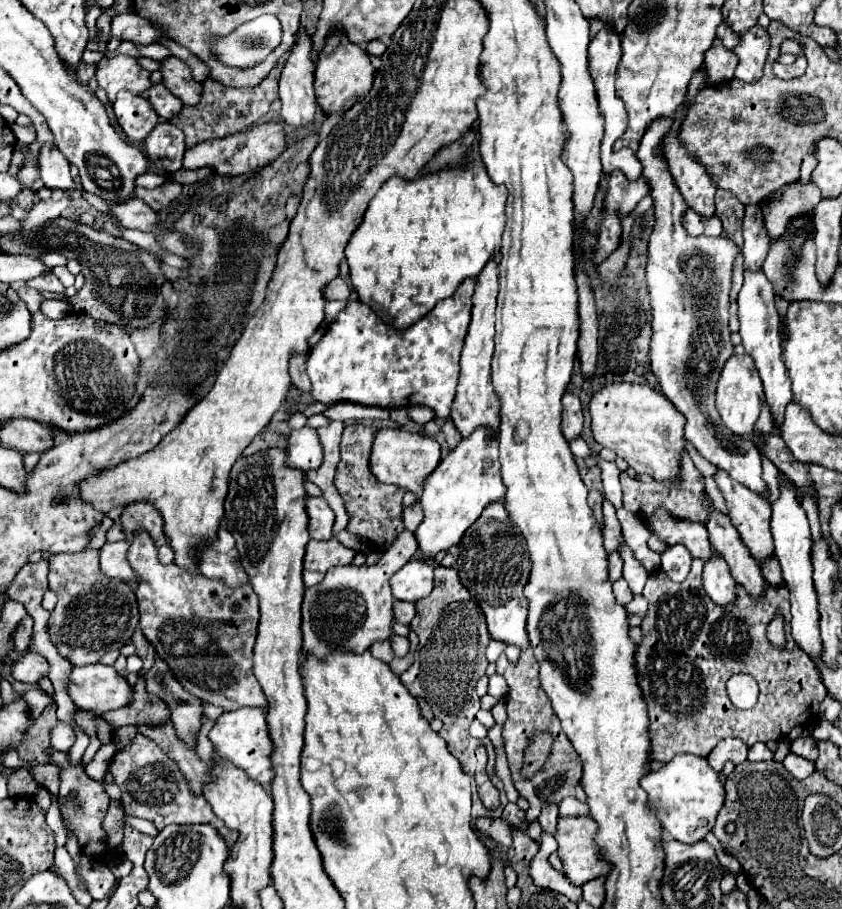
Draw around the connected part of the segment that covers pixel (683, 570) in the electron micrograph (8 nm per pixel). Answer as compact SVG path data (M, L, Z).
M681 544L667 546L667 550L661 554L661 570L675 582L683 582L683 578L687 578L689 566L691 566L691 554Z

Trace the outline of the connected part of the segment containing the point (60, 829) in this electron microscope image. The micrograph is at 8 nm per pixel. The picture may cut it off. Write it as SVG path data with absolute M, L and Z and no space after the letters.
M50 795L50 798L51 806L46 814L46 822L55 834L56 846L62 847L67 842L67 832L61 820L59 806L55 797Z

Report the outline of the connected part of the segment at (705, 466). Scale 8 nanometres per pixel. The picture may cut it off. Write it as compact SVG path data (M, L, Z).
M687 440L687 452L689 452L689 456L691 456L691 460L695 462L695 468L703 474L703 476L713 476L715 474L715 466L713 464L709 464L699 452L697 452L697 448Z

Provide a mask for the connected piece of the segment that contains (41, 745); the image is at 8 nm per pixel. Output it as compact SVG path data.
M55 704L47 706L27 732L25 742L17 748L17 754L23 762L35 762L35 764L51 762L51 728L57 724L55 710L57 710Z

